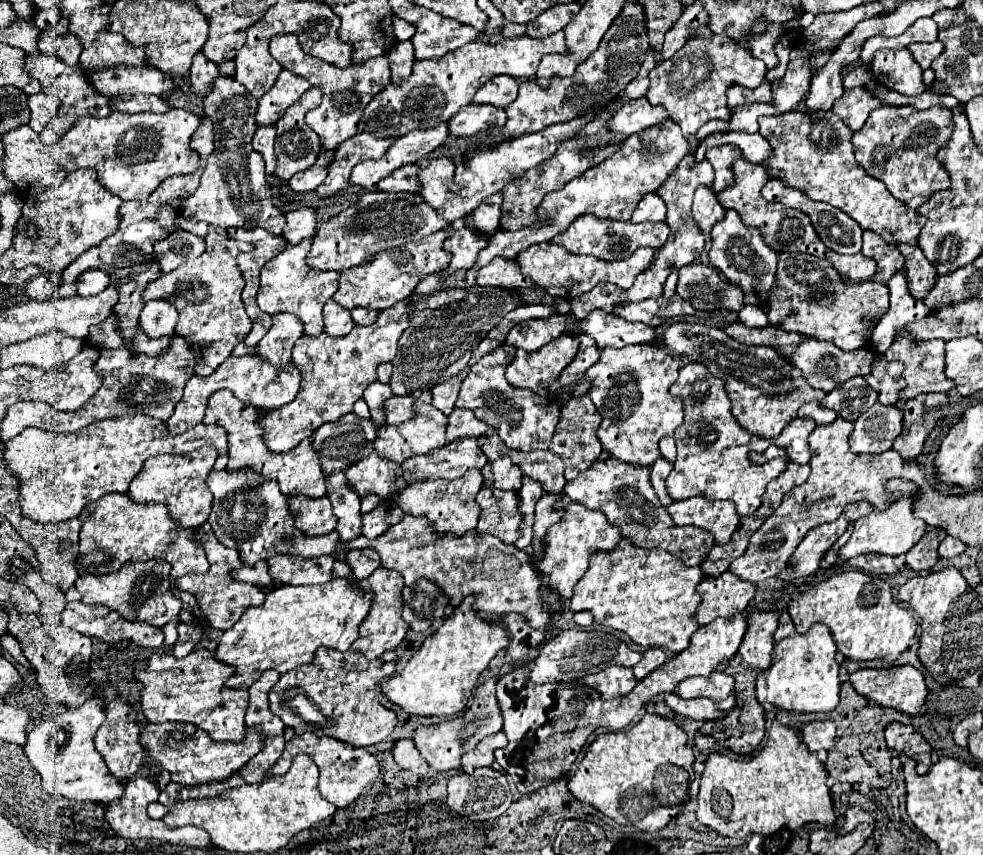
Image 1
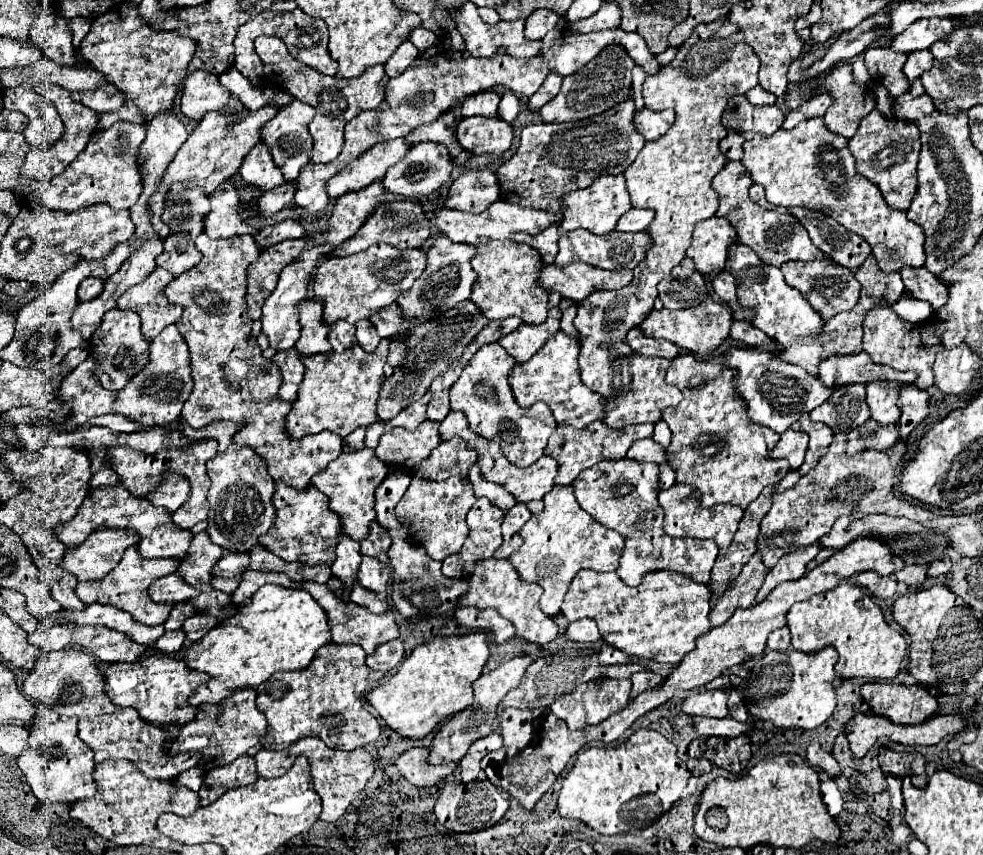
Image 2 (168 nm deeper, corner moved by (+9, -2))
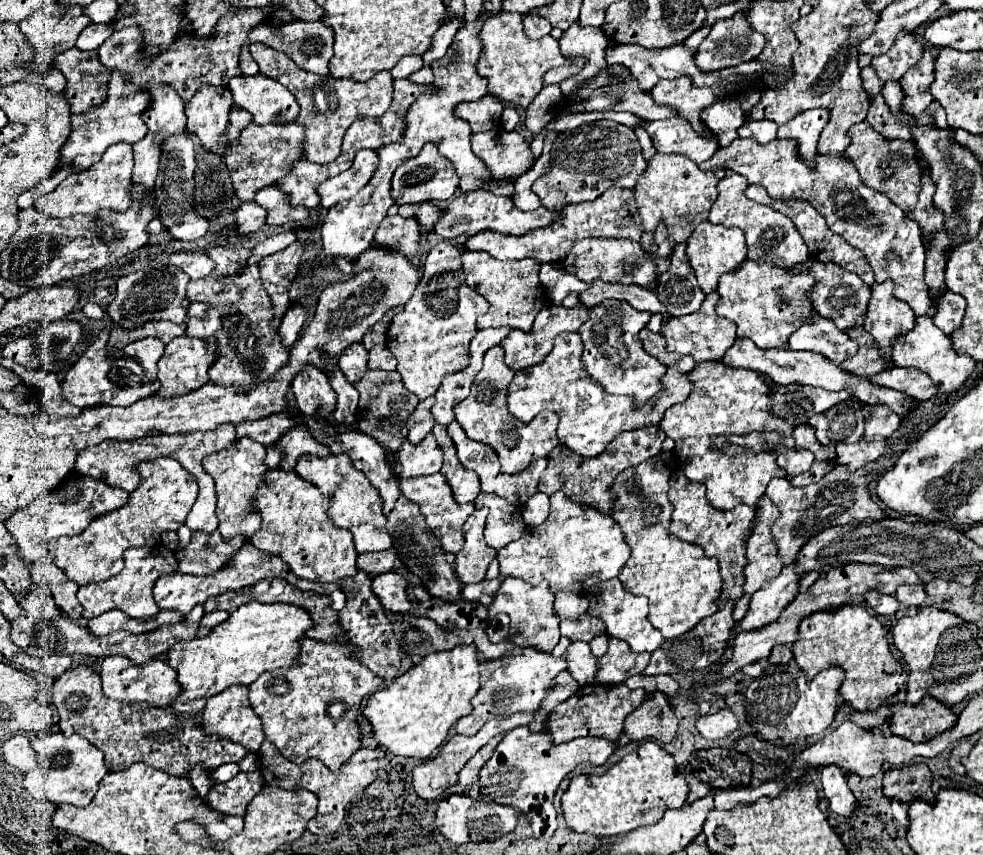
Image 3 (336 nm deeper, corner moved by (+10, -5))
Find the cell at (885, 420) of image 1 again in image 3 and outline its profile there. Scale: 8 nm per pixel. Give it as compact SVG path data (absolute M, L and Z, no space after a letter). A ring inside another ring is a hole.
M876 439L876 441L858 441L858 443L838 443L836 445L836 463L850 465L852 469L864 467L870 461L876 461L880 455L886 451L886 439Z

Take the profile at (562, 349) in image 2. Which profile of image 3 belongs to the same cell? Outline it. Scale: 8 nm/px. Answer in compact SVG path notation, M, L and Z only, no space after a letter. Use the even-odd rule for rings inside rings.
M562 333L554 339L552 351L546 355L546 359L538 365L526 367L518 371L508 387L508 409L514 413L520 421L528 423L534 419L536 413L548 409L554 411L560 417L558 423L558 439L562 445L570 447L578 455L600 455L610 439L622 431L638 429L644 425L658 425L658 419L662 419L664 411L670 405L686 401L686 397L692 391L692 383L686 379L684 373L678 369L668 369L662 377L662 385L666 387L666 395L654 399L654 403L648 403L642 409L632 407L630 399L608 395L594 383L592 379L586 379L586 371L582 371L580 363L582 355L582 341L578 333Z

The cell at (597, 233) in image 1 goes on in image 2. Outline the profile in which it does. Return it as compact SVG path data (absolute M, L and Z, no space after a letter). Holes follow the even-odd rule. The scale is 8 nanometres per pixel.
M575 230L575 232L567 232L559 238L559 254L555 258L557 266L567 266L573 264L577 260L595 266L595 268L603 268L603 270L635 270L639 262L643 262L643 256L647 252L647 248L651 246L651 240L647 236L647 232L609 232L605 236L597 236L591 234L587 230Z

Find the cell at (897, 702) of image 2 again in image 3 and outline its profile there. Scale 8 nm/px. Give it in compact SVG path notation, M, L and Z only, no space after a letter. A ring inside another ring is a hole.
M924 697L918 705L908 705L908 703L892 703L888 705L888 709L892 711L890 715L890 731L892 735L898 735L898 737L904 737L904 739L910 739L914 743L918 741L926 741L926 739L932 739L934 735L950 729L954 723L956 723L956 715L952 713L952 709L948 709L944 703L936 701L934 697Z

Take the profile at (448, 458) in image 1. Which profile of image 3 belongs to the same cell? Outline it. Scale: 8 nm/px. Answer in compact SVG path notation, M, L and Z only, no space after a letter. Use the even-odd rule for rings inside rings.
M434 427L432 429L436 439L442 439L442 451L444 451L444 465L442 465L442 475L446 477L448 485L452 487L454 499L458 503L468 503L474 501L476 495L480 493L480 483L478 483L478 475L474 475L474 471L468 471L466 467L462 467L462 463L458 463L456 451L454 451L454 443L452 439L446 435L446 427Z

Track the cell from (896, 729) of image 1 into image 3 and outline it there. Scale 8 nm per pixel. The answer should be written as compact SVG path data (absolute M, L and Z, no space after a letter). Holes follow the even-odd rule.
M916 763L902 769L890 769L884 773L884 795L890 799L906 801L912 799L924 799L932 803L934 793L930 791L932 775L928 765Z

